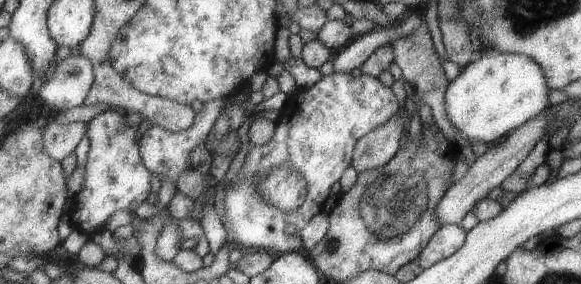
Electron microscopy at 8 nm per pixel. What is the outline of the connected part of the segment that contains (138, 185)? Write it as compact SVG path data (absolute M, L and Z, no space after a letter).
M106 110L105 112L98 113L96 116L92 117L89 121L87 121L87 131L86 136L89 139L89 148L87 151L87 160L85 163L85 178L82 184L82 189L76 195L73 195L74 203L72 203L72 207L70 207L70 211L68 211L68 215L70 215L69 221L74 229L76 229L80 233L86 234L88 237L92 235L95 231L98 231L100 228L104 229L102 223L110 217L114 213L114 211L118 211L118 209L122 209L122 211L134 211L134 209L148 197L148 193L150 193L150 171L143 164L141 155L139 154L139 146L138 143L134 144L134 131L137 129L130 129L125 127L125 117L126 114L118 110Z

